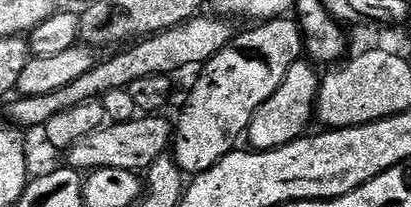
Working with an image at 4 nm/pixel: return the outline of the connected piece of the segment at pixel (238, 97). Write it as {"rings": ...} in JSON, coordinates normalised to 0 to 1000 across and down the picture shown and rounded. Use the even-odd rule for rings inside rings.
{"rings":[[[655,92],[642,111],[625,111],[618,140],[606,140],[599,159],[579,155],[560,217],[543,227],[511,295],[501,295],[489,353],[479,372],[479,396],[470,411],[470,435],[460,449],[460,473],[450,488],[450,512],[440,527],[440,551],[426,585],[426,638],[416,662],[416,754],[431,783],[443,841],[477,845],[504,826],[538,758],[569,734],[577,676],[589,676],[591,647],[603,628],[611,575],[620,556],[625,522],[689,401],[698,343],[735,271],[737,184],[732,126],[713,92]]]}

